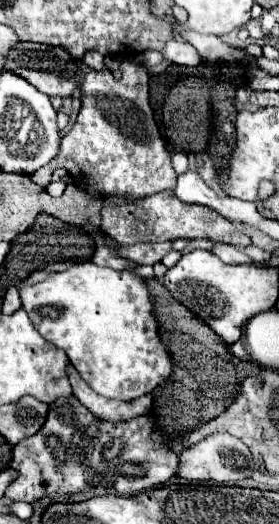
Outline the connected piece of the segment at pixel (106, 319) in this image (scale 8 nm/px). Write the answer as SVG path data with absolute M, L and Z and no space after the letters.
M79 262L65 272L49 276L43 282L21 288L21 300L35 330L45 340L61 348L81 378L105 398L139 398L155 390L173 374L171 356L159 336L159 324L153 316L153 300L147 280L135 272L117 272L111 268L101 268L93 262Z

